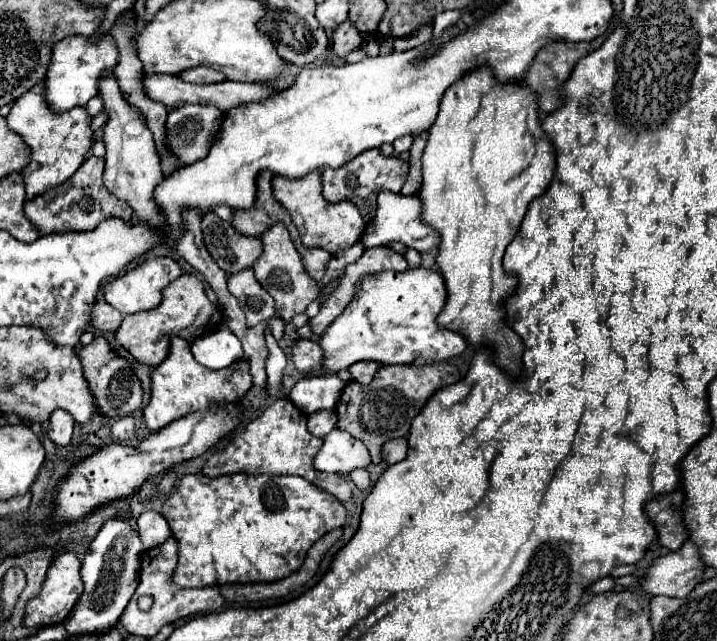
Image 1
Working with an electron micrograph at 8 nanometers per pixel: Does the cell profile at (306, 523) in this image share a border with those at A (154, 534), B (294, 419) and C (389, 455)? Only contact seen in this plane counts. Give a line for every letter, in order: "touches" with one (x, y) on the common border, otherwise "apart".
A: touches (167, 522)
B: touches (278, 475)
C: apart

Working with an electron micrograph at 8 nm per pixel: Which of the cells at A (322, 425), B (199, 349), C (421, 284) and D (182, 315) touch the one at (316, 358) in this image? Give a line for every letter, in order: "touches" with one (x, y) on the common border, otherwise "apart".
A: apart
B: apart
C: touches (324, 358)
D: apart

